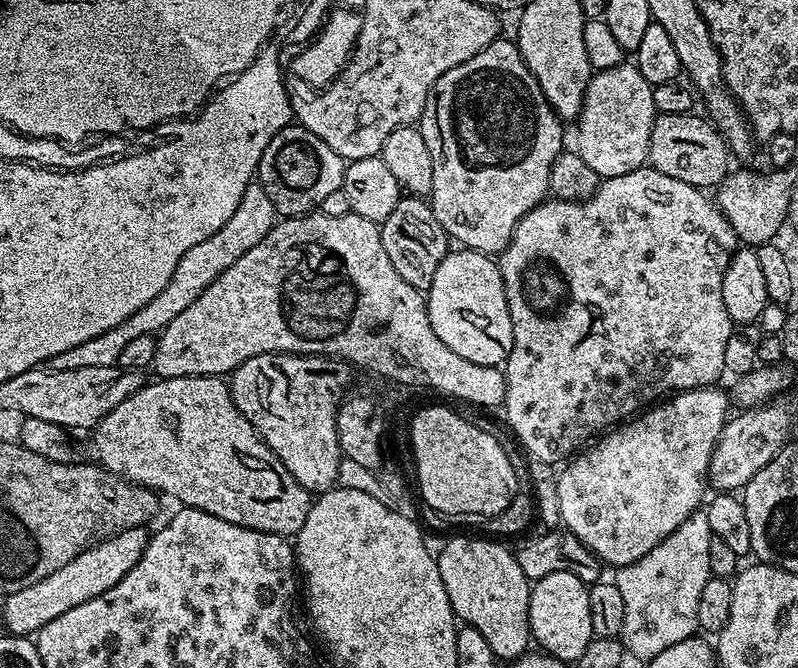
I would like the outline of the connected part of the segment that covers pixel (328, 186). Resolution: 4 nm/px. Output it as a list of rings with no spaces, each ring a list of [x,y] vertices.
[[[293,122],[288,127],[278,130],[270,138],[270,146],[260,159],[258,182],[270,194],[277,213],[281,217],[303,216],[319,209],[322,198],[334,194],[334,190],[344,187],[344,169],[346,162],[318,134],[301,128]]]

